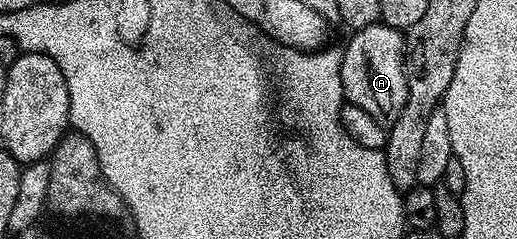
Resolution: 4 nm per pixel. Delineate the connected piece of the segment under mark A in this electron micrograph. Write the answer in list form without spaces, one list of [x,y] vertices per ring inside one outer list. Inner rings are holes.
[[[381,21],[355,30],[350,35],[342,51],[342,94],[345,102],[360,105],[384,125],[389,125],[400,117],[406,100],[406,65],[404,62],[403,32],[392,29]]]

